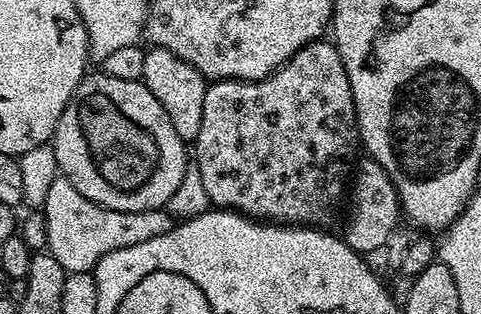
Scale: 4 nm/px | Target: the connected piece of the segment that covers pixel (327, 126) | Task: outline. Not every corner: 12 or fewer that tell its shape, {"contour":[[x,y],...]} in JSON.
{"contour":[[331,40],[212,81],[213,206],[320,227],[361,148]]}

